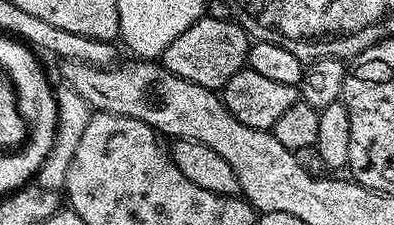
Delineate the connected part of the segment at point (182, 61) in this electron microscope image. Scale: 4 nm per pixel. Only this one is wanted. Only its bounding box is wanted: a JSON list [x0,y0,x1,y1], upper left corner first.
[160,16,252,91]

